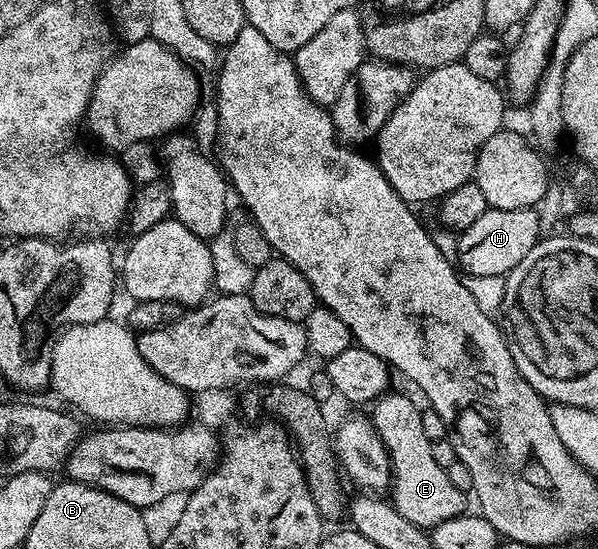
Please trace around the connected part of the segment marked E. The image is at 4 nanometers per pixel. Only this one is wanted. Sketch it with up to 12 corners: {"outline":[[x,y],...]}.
{"outline":[[387,392],[368,414],[390,457],[392,501],[430,532],[467,513],[424,436],[422,410]]}

